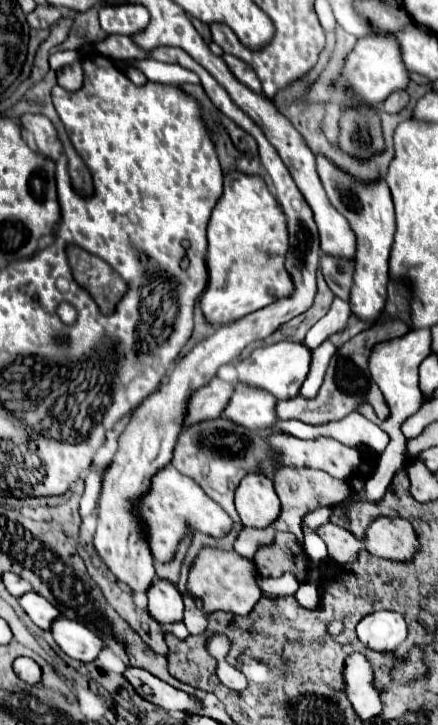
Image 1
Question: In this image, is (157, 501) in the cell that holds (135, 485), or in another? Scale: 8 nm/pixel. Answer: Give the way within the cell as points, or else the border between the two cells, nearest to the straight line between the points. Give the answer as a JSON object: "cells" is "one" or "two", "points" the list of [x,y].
{"cells":"two","points":[[146,527],[143,519],[139,517],[139,513],[135,511],[134,506],[147,495],[151,487],[151,479],[161,470]]}

